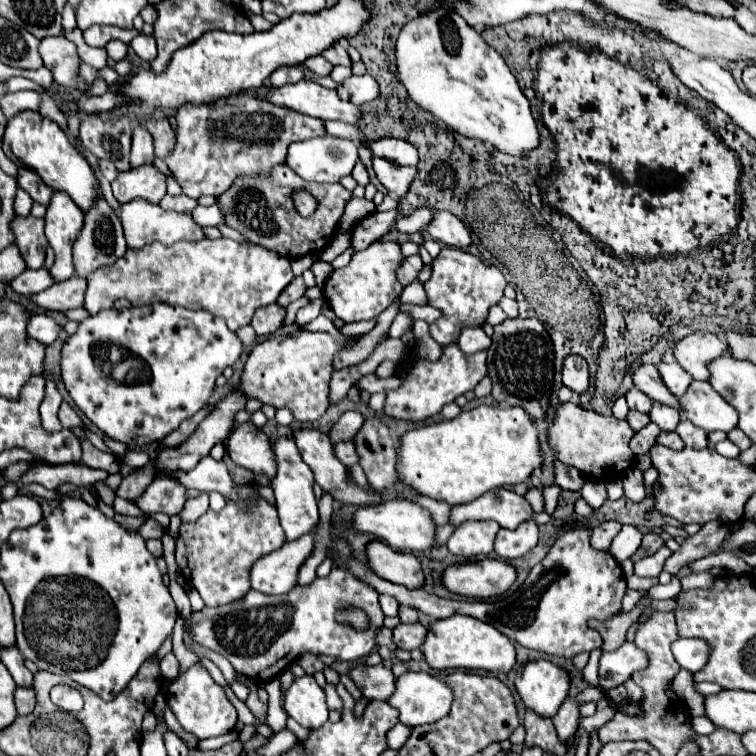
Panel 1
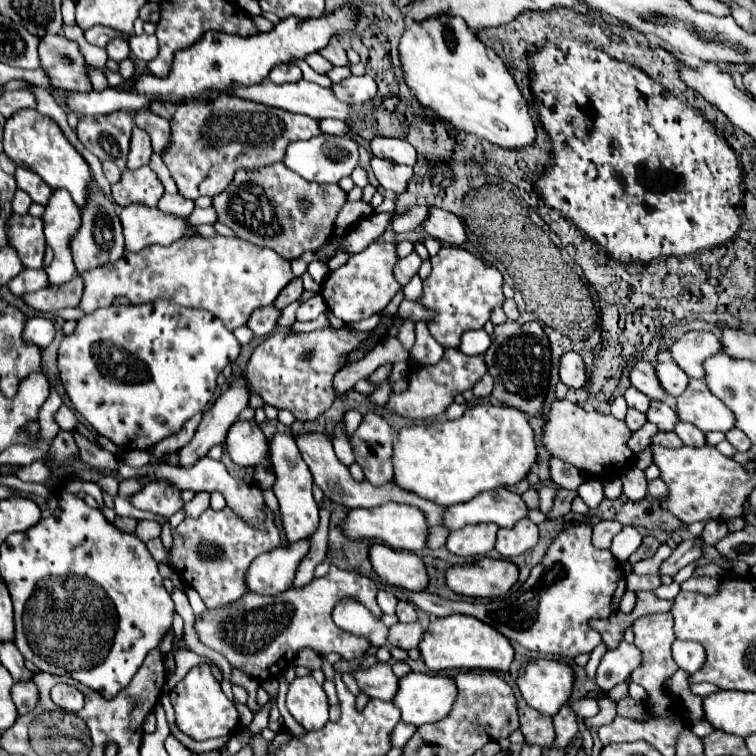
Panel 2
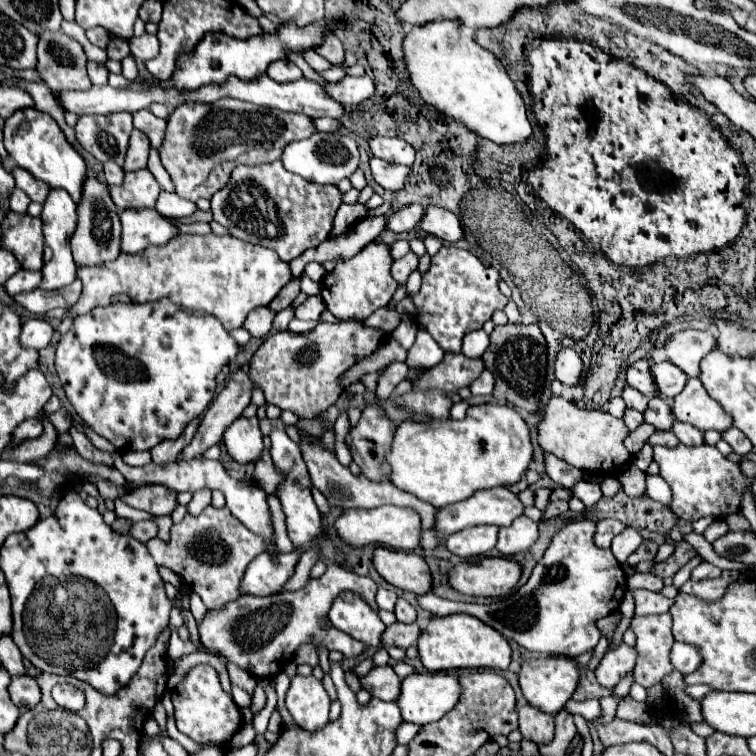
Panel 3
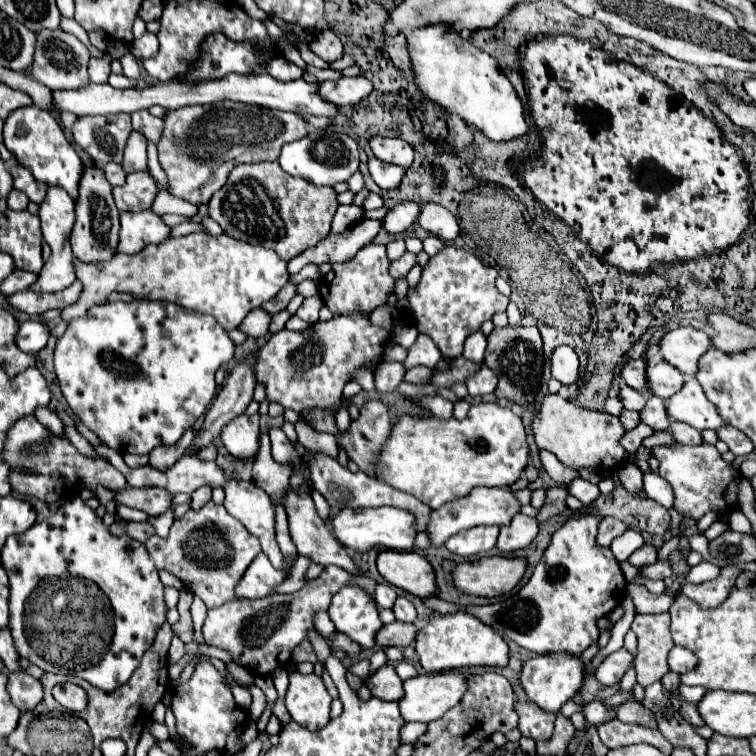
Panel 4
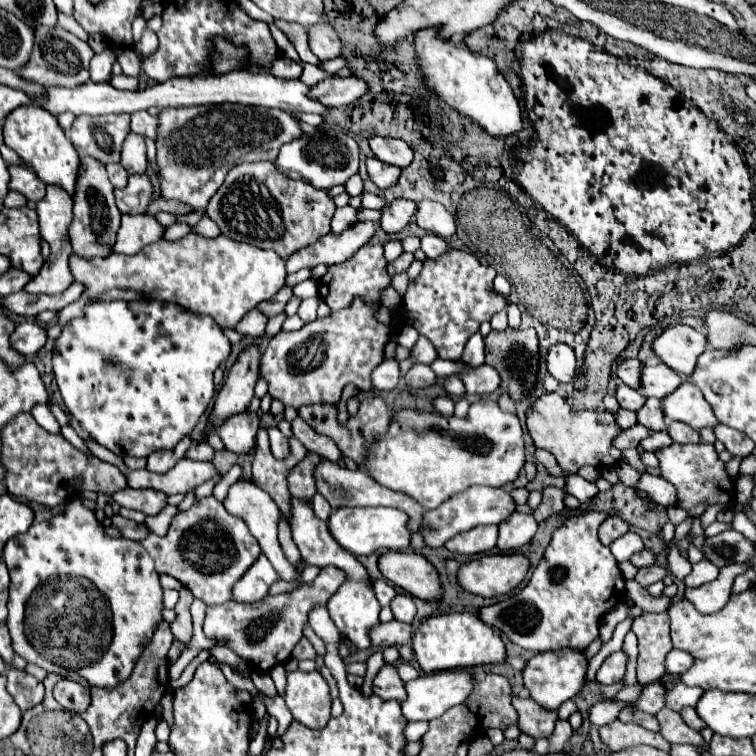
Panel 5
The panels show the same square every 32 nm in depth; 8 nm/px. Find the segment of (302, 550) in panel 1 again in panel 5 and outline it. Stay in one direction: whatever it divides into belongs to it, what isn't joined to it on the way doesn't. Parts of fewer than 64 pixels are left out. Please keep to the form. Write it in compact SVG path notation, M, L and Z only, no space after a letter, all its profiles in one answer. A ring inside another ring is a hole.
M262 554L256 564L232 586L232 600L240 604L254 604L268 594L268 588L278 580L276 570L268 564L268 558Z

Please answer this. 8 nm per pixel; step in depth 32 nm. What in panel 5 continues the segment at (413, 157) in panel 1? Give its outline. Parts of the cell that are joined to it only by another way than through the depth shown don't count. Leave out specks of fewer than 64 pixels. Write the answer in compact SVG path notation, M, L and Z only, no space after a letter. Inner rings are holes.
M374 136L370 138L370 148L378 160L398 168L406 168L412 162L412 148L404 140Z

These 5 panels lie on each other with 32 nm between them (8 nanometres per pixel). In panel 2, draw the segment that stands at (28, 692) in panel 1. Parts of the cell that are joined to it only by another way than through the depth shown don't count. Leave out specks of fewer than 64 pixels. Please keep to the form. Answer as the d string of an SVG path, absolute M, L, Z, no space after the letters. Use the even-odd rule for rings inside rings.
M34 680L14 682L14 686L12 686L12 700L14 700L14 704L16 704L20 714L32 712L36 702L38 702L38 688L36 688Z

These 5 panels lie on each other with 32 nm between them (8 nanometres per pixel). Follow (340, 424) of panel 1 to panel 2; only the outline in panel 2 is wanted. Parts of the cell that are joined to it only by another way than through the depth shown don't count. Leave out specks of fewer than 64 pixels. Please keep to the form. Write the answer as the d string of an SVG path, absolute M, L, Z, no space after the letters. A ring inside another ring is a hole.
M348 410L348 412L344 414L346 432L348 432L348 434L352 434L352 432L356 430L356 424L360 424L360 420L362 420L362 414L360 414L358 410Z

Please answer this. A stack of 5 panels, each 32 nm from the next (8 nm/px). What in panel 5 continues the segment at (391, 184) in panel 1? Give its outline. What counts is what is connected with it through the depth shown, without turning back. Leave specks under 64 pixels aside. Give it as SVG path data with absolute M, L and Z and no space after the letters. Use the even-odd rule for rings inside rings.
M366 158L366 170L368 170L370 180L380 190L392 186L396 182L396 176L400 176L400 172L402 172L400 168L392 168L390 164L384 164L384 162L376 160L376 158Z

